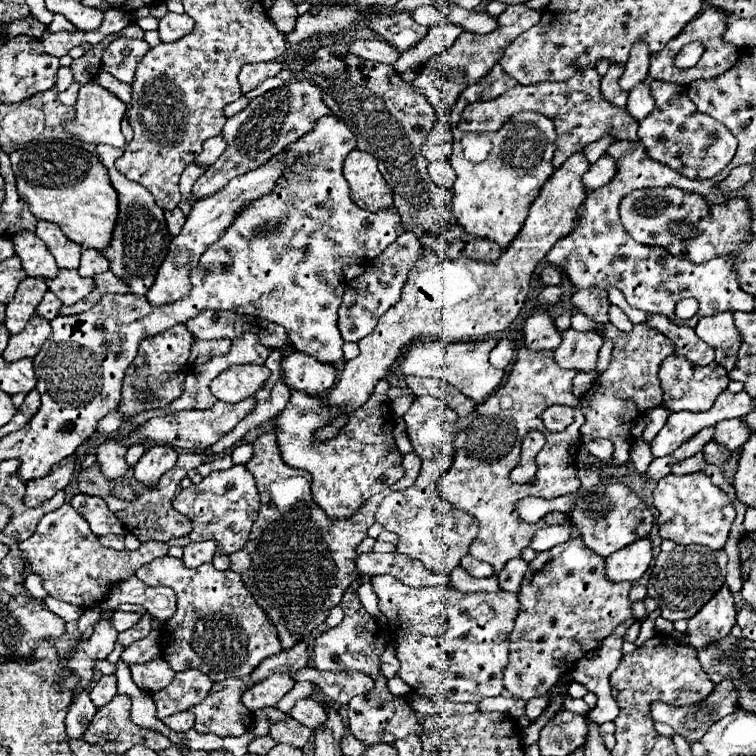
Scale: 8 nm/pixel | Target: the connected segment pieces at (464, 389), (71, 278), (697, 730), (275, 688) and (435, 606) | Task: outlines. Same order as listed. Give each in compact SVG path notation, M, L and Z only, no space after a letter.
M482 339L482 341L460 341L460 343L444 343L444 341L432 341L432 343L412 343L408 355L404 357L400 369L404 375L416 375L416 377L436 377L450 385L454 385L460 393L474 399L476 403L484 403L502 383L504 371L492 367L488 363L488 351L496 345L498 339Z
M60 269L52 281L46 281L46 285L64 305L74 305L96 289L94 279L82 279L76 269Z
M720 683L714 687L712 695L704 699L704 703L672 707L666 703L654 701L650 705L652 719L668 723L676 733L684 735L688 743L702 739L702 735L710 729L712 723L736 711L736 691L732 691L730 683Z
M272 675L256 685L252 685L244 697L242 697L242 703L250 709L250 711L256 711L256 709L262 709L262 707L274 707L292 687L294 687L294 679L290 675Z
M390 575L372 579L372 589L378 597L380 611L388 617L396 637L396 655L400 659L398 677L404 679L418 695L440 695L454 703L478 703L482 697L496 697L504 691L502 671L508 663L508 637L518 615L518 595L508 591L494 593L460 593L452 587L420 587L412 589Z

